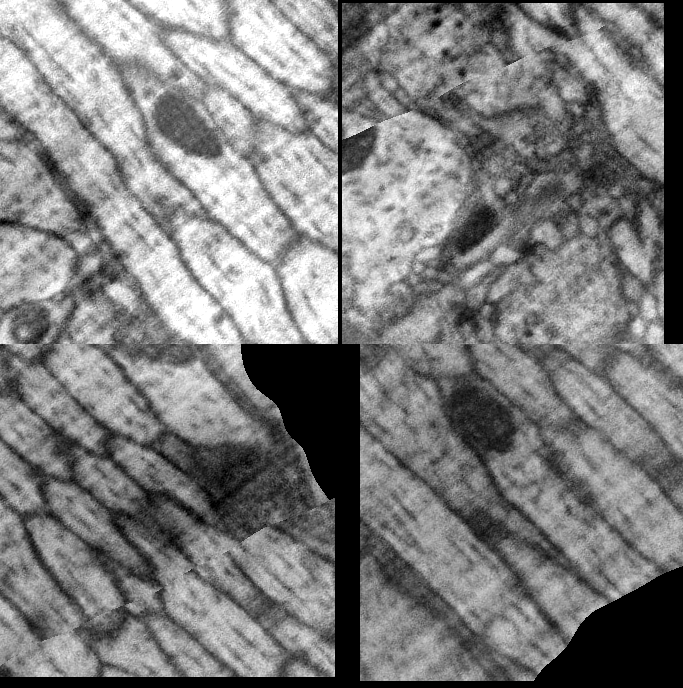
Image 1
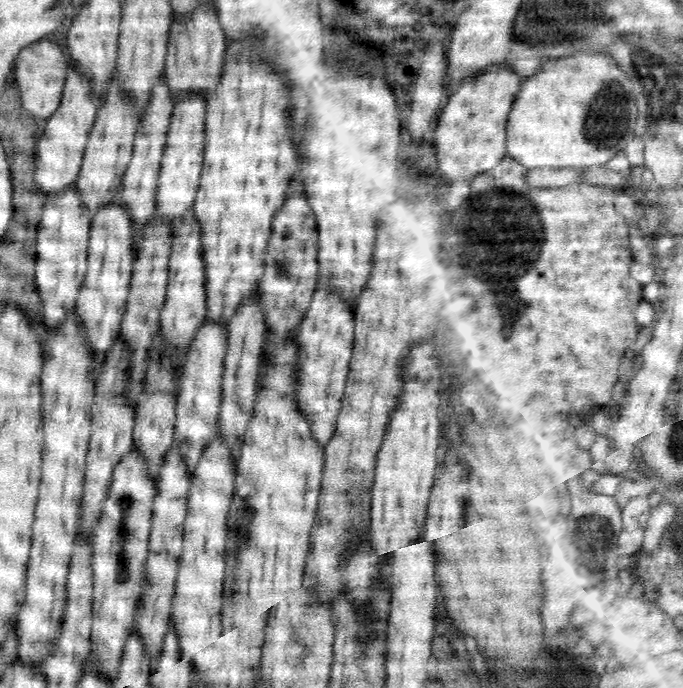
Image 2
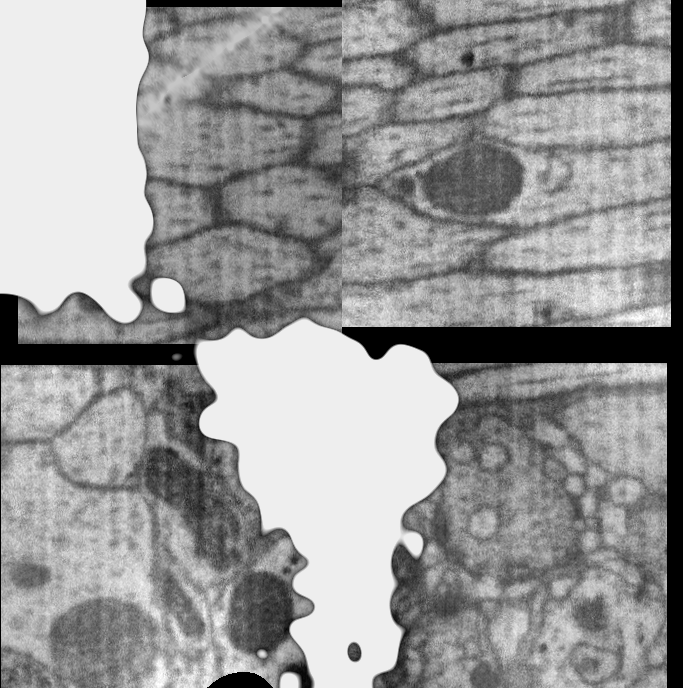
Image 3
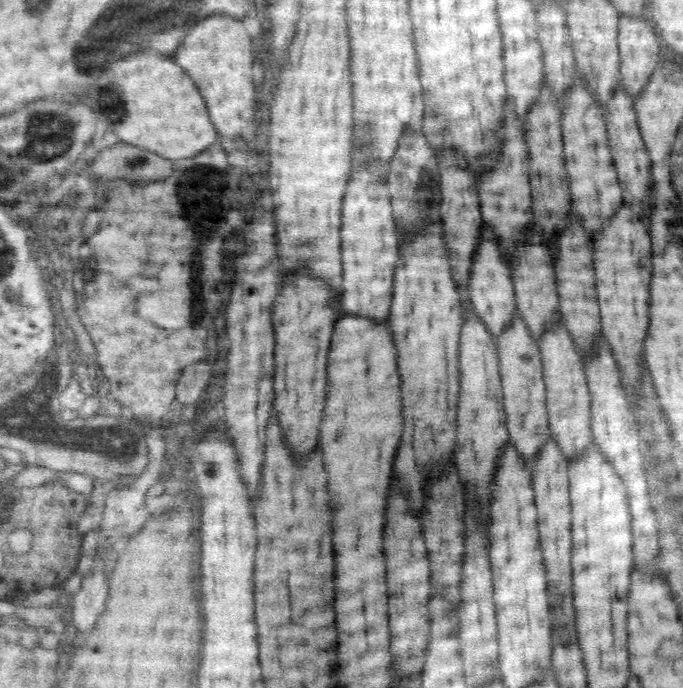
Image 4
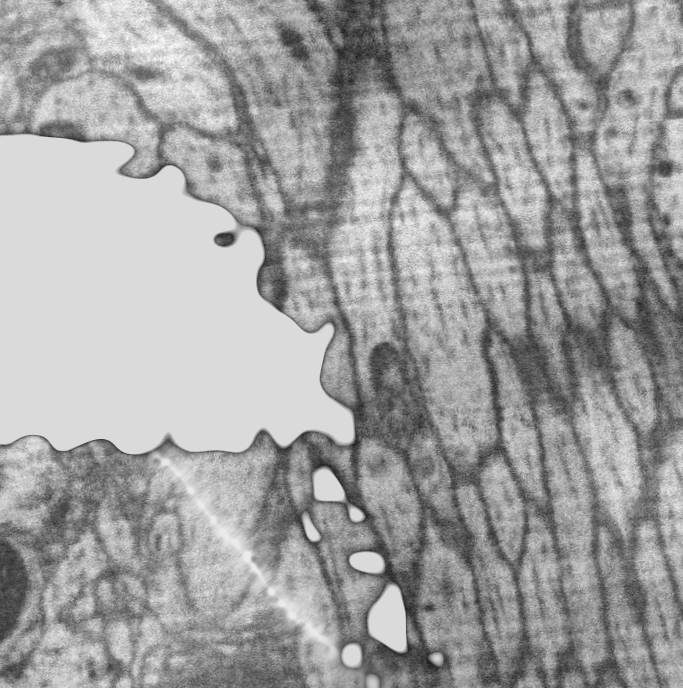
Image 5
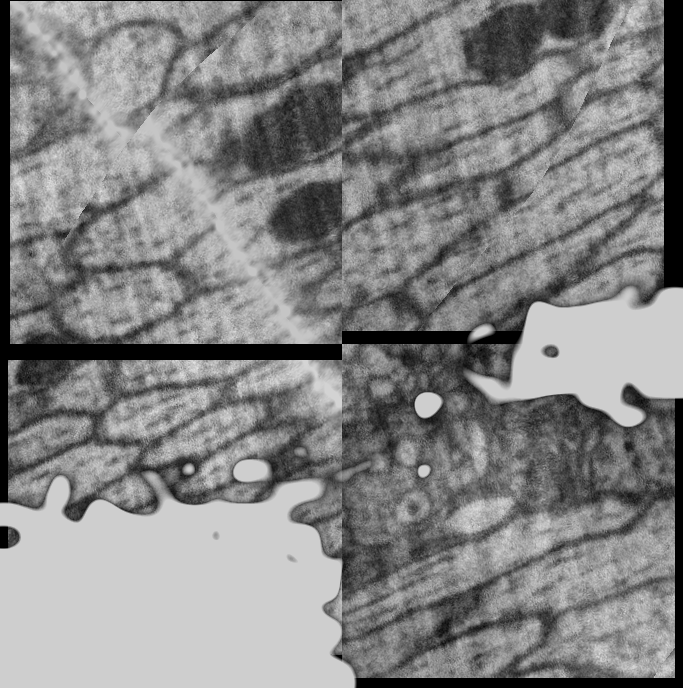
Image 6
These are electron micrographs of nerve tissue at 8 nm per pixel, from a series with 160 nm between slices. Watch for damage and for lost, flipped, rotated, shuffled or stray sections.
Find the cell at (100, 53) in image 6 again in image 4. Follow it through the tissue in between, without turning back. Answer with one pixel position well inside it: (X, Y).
(149, 102)

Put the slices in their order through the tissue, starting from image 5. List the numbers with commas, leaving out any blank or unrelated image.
5, 2, 4, 1, 3, 6

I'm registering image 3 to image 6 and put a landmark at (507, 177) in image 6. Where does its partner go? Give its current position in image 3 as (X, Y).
(507, 51)

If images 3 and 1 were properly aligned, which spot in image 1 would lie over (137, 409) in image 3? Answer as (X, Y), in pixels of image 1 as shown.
(64, 280)

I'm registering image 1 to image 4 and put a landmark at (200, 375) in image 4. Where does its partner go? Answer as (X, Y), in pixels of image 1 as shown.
(582, 72)

